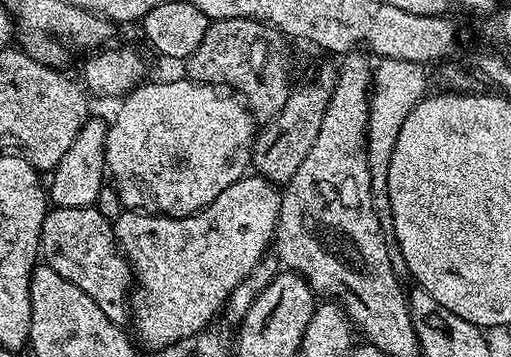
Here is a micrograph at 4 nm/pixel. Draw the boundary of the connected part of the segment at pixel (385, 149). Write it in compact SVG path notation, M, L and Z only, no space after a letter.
M384 58L379 63L374 68L374 91L368 102L368 141L364 149L370 172L370 194L374 202L374 210L378 214L378 222L384 231L386 254L390 256L390 266L394 268L394 274L401 282L404 282L409 279L410 275L406 266L406 258L402 258L400 247L396 245L396 235L392 229L388 171L390 170L390 158L394 154L394 142L398 142L398 130L402 122L406 122L410 110L414 110L418 101L424 99L429 88L428 80L424 77L425 69L421 65L410 60L395 58Z

